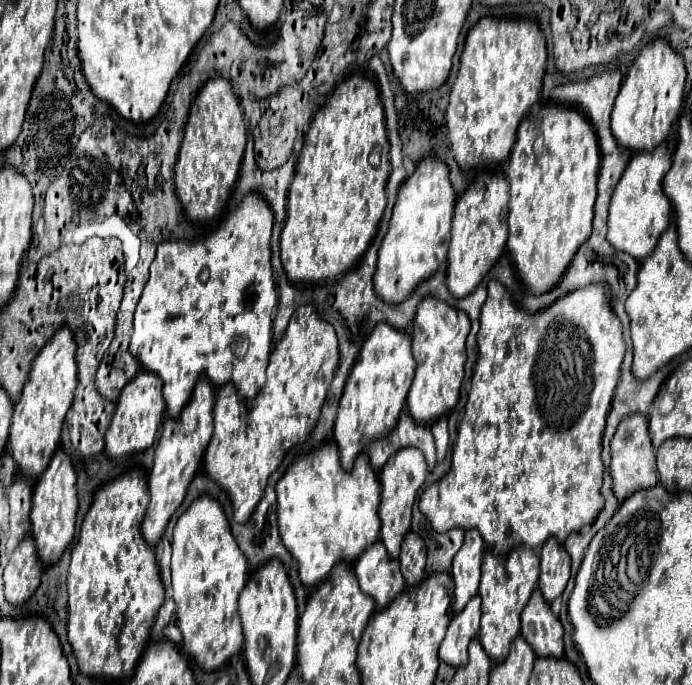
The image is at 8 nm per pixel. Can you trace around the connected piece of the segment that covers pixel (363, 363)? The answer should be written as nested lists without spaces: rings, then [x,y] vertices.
[[[377,323],[357,355],[357,361],[347,377],[335,419],[335,441],[345,469],[353,467],[355,457],[367,449],[369,439],[385,435],[385,431],[389,431],[387,427],[397,423],[397,415],[405,405],[415,371],[409,339],[409,333],[389,327],[389,323]]]

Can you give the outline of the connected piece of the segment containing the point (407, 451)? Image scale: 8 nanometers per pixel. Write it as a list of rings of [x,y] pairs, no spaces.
[[[403,447],[401,451],[397,451],[397,455],[393,455],[393,459],[389,459],[389,463],[385,463],[385,467],[379,473],[379,481],[381,481],[379,517],[383,523],[381,541],[393,559],[399,557],[401,539],[405,537],[405,533],[409,533],[411,507],[413,507],[419,487],[425,483],[425,477],[427,477],[427,465],[425,465],[423,455],[415,447]]]

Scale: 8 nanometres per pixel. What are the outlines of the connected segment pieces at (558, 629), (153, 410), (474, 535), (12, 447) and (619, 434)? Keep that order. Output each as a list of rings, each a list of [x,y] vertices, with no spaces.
[[[539,589],[533,591],[521,615],[521,635],[539,657],[563,657],[563,625],[553,615]]]
[[[139,371],[119,395],[113,421],[105,433],[105,453],[115,459],[115,457],[131,455],[135,451],[145,451],[147,447],[151,447],[155,441],[157,429],[163,421],[163,413],[165,413],[165,399],[163,399],[161,379],[157,379],[155,373]]]
[[[467,529],[465,541],[453,559],[453,569],[451,569],[455,581],[455,601],[453,601],[455,613],[459,613],[467,605],[467,601],[473,595],[477,595],[481,559],[483,559],[481,533],[477,529]]]
[[[63,325],[33,359],[21,399],[15,403],[11,429],[9,429],[9,451],[17,463],[17,469],[27,479],[37,479],[45,471],[53,451],[57,449],[63,419],[67,409],[71,407],[73,393],[77,387],[75,353],[77,353],[77,341],[71,329]]]
[[[633,413],[619,423],[611,439],[611,477],[613,477],[613,493],[617,495],[619,503],[627,499],[633,491],[653,487],[659,481],[657,469],[655,469],[655,451],[651,447],[645,415]]]

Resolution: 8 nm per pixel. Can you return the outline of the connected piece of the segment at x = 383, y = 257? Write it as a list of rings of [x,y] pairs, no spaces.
[[[423,157],[413,175],[403,181],[393,207],[389,231],[379,247],[377,271],[373,277],[375,293],[385,303],[399,303],[409,295],[413,285],[431,277],[445,261],[449,249],[449,231],[457,195],[449,181],[449,167],[439,157]]]

